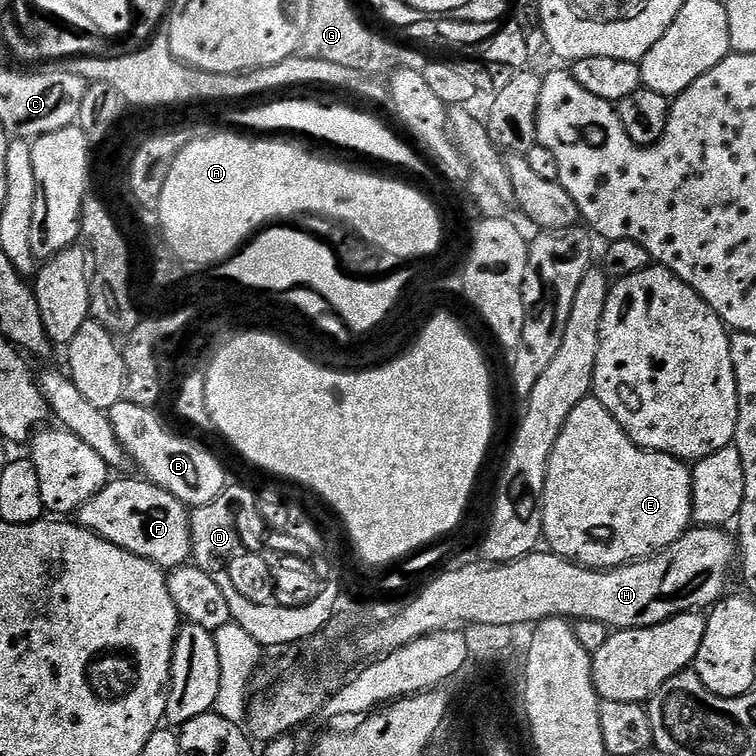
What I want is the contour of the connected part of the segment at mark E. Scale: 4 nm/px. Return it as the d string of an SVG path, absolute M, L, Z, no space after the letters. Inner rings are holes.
M589 394L574 410L570 410L570 418L566 418L566 426L562 426L562 434L558 434L558 442L554 442L554 450L550 454L550 462L546 470L546 490L544 491L544 509L542 510L542 522L544 523L544 540L547 547L573 564L582 564L585 568L621 568L623 564L633 564L636 560L646 560L649 556L664 551L682 534L693 527L692 518L692 470L685 461L665 452L649 452L647 448L639 448L635 442L614 422L614 414L602 406L595 396Z

